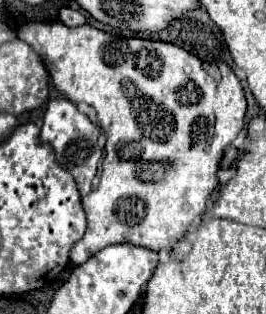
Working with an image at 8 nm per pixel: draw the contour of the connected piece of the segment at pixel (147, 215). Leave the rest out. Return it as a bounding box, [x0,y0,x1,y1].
[17,21,247,265]

